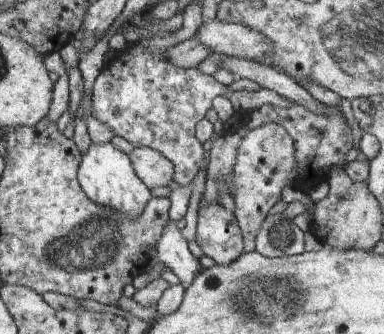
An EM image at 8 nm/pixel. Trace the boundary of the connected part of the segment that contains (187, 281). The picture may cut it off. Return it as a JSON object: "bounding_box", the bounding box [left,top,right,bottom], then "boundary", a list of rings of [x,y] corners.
{"bounding_box":[154,221,203,290],"boundary":[[[173,221],[168,222],[168,226],[164,228],[157,251],[158,255],[154,258],[154,263],[158,262],[166,266],[178,277],[181,286],[185,290],[188,289],[203,267],[191,254],[187,241]]]}

